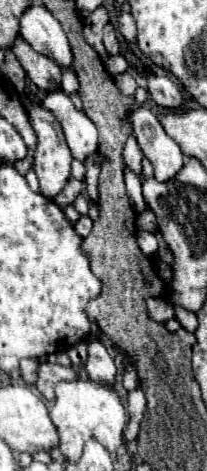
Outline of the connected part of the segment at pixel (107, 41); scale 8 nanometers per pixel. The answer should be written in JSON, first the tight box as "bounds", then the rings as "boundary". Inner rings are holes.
{"bounds":[104,24,118,56],"boundary":[[[106,24],[106,28],[104,28],[104,46],[110,56],[118,54],[118,40],[116,40],[116,32],[114,32],[112,24]]]}

